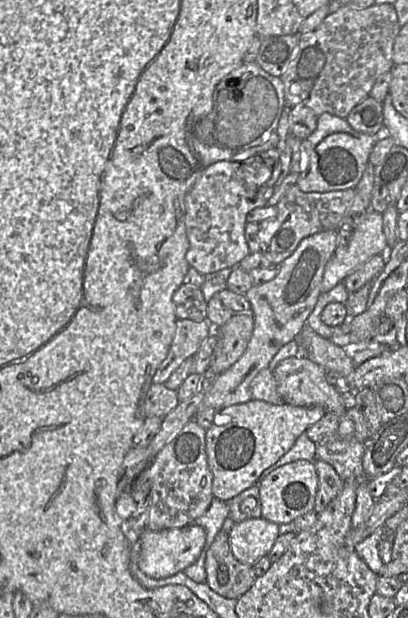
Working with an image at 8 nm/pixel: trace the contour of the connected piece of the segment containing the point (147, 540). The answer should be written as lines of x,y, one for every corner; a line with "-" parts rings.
198,524
181,528
151,531
145,529
140,535
140,554
138,568
147,576
161,579
184,570
192,565
201,555
206,546
206,531

